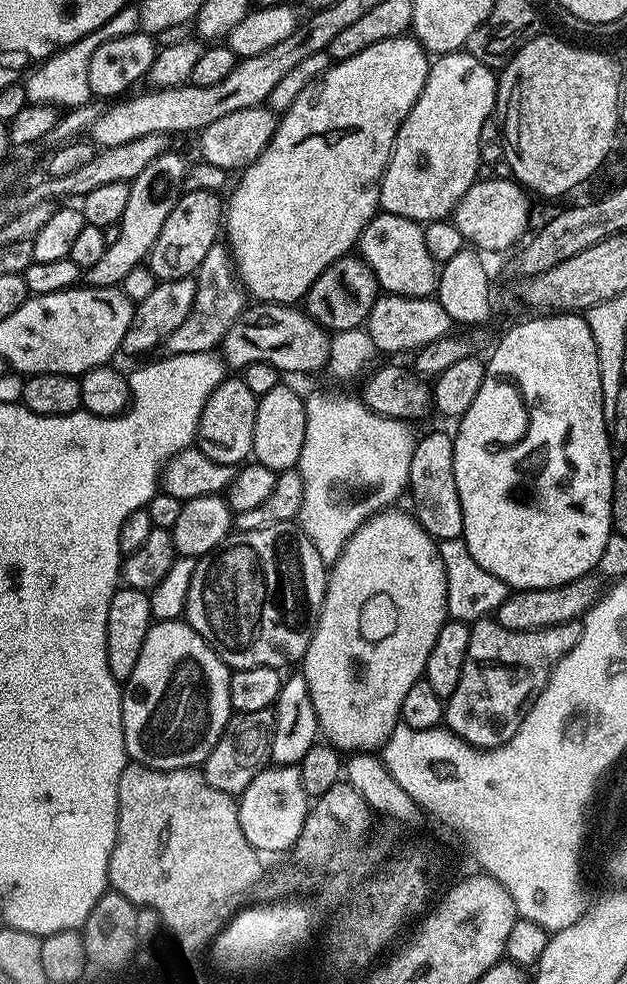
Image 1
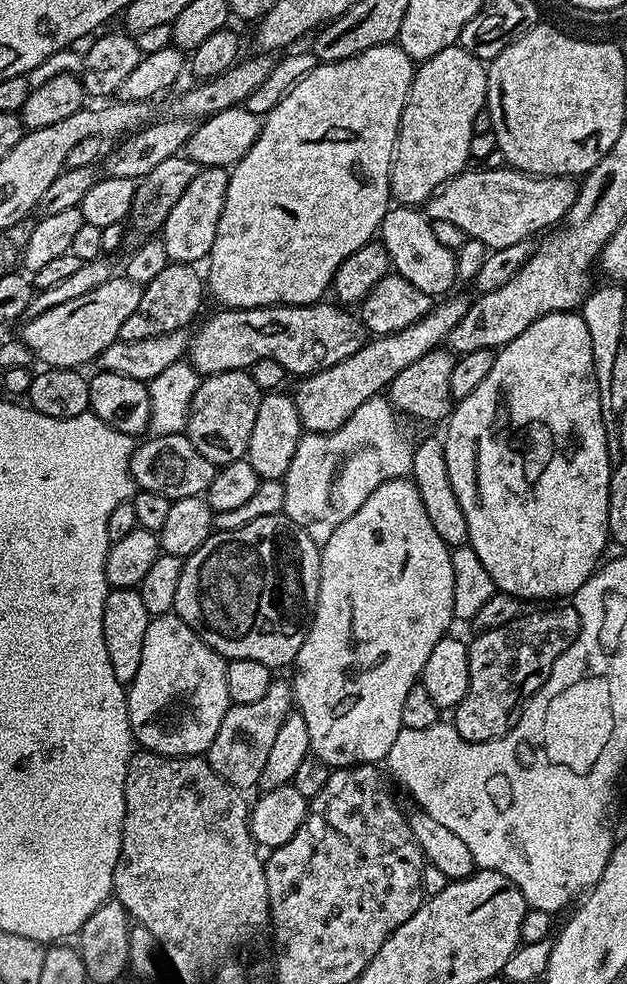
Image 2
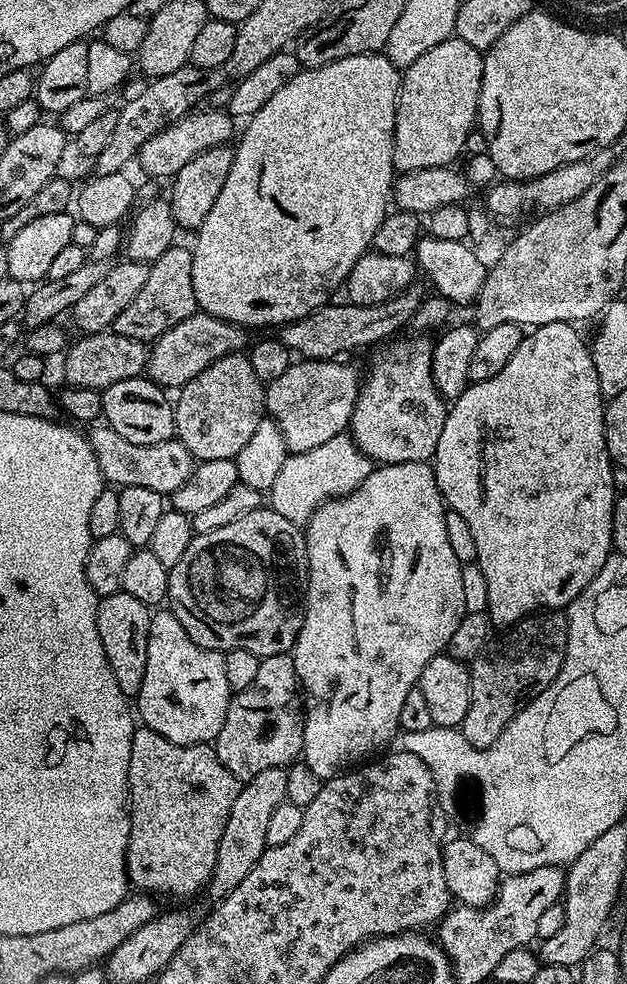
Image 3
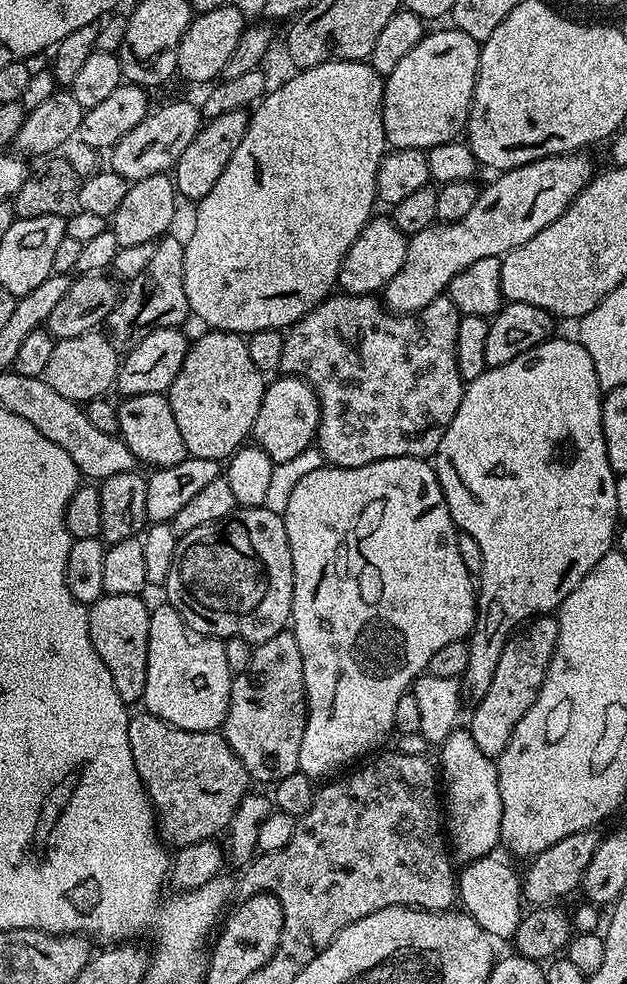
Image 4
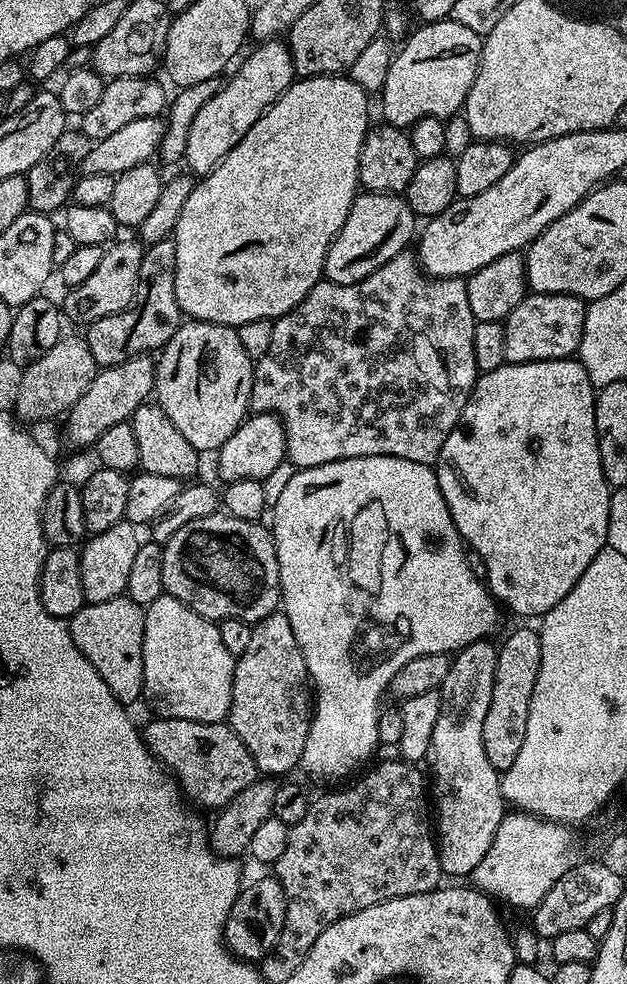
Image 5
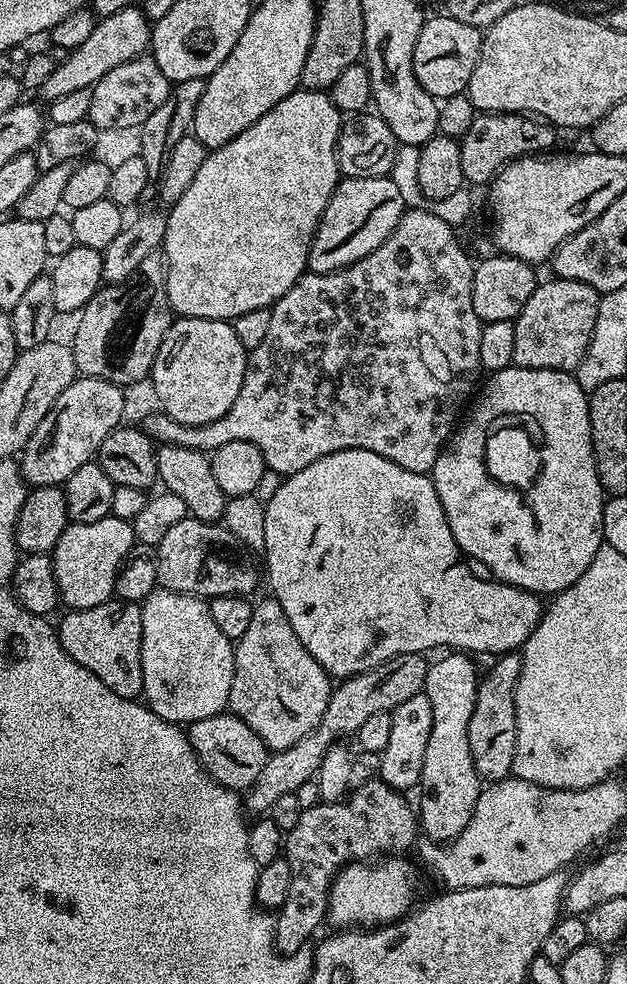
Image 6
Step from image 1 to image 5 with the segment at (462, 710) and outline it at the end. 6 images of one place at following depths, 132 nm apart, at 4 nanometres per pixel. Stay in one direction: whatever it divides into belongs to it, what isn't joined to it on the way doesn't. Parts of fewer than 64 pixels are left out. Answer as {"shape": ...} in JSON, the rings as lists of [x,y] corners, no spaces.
{"shape":[[[535,627],[516,628],[504,641],[499,641],[494,690],[490,690],[490,710],[486,710],[486,722],[482,722],[482,746],[486,746],[486,758],[490,758],[490,766],[494,766],[501,774],[514,766],[514,758],[518,758],[522,742],[526,742],[528,707],[541,662],[542,642]]]}

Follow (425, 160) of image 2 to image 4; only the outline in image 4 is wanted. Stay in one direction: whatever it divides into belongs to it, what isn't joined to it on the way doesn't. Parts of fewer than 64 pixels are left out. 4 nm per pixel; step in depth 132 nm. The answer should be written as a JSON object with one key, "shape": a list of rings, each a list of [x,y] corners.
{"shape":[[[451,26],[425,34],[385,79],[382,98],[385,141],[393,149],[421,150],[455,141],[467,129],[479,69],[480,44],[470,34],[462,34]]]}

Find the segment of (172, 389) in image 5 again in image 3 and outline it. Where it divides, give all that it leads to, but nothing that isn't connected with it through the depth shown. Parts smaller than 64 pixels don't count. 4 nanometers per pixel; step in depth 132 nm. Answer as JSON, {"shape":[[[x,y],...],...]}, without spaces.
{"shape":[[[233,354],[218,358],[198,378],[190,378],[175,397],[176,434],[186,450],[197,461],[226,458],[235,460],[236,455],[254,435],[258,422],[265,419],[265,385],[261,384],[254,366],[250,366],[247,355]]]}

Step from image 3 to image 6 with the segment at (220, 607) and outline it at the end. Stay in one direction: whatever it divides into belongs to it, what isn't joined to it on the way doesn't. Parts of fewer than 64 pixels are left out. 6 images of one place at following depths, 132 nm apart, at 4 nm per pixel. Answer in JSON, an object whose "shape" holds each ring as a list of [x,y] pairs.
{"shape":[[[186,518],[166,533],[166,538],[155,545],[154,559],[158,570],[158,584],[175,592],[191,596],[211,598],[213,596],[253,595],[256,583],[261,583],[262,572],[254,561],[253,553],[245,550],[238,538],[230,534],[223,523],[210,520]]]}

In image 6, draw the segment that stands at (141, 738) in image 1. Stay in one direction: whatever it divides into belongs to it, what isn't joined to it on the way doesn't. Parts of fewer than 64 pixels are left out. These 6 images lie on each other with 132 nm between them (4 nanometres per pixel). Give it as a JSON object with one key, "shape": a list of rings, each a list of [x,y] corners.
{"shape":[[[157,587],[140,604],[142,614],[142,682],[143,699],[158,718],[169,720],[171,724],[187,726],[202,718],[225,711],[230,698],[230,686],[234,682],[233,641],[218,630],[208,609],[208,600],[191,596],[185,592],[175,592],[169,588]]]}

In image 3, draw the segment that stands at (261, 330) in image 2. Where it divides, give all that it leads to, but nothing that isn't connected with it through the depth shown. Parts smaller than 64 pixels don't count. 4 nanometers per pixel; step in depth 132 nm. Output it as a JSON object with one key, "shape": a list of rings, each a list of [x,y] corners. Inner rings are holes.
{"shape":[[[413,286],[401,296],[374,306],[329,302],[306,318],[283,325],[279,329],[278,338],[297,357],[306,360],[331,360],[343,357],[343,352],[352,352],[355,348],[371,349],[381,342],[391,341],[399,333],[396,332],[399,328],[407,329],[411,325],[422,299],[422,292],[418,288]],[[197,310],[193,316],[178,322],[178,326],[166,330],[158,339],[151,341],[147,379],[165,390],[179,390],[186,382],[190,382],[190,378],[198,378],[206,366],[218,362],[218,358],[243,353],[249,343],[248,336],[245,329]]]}

